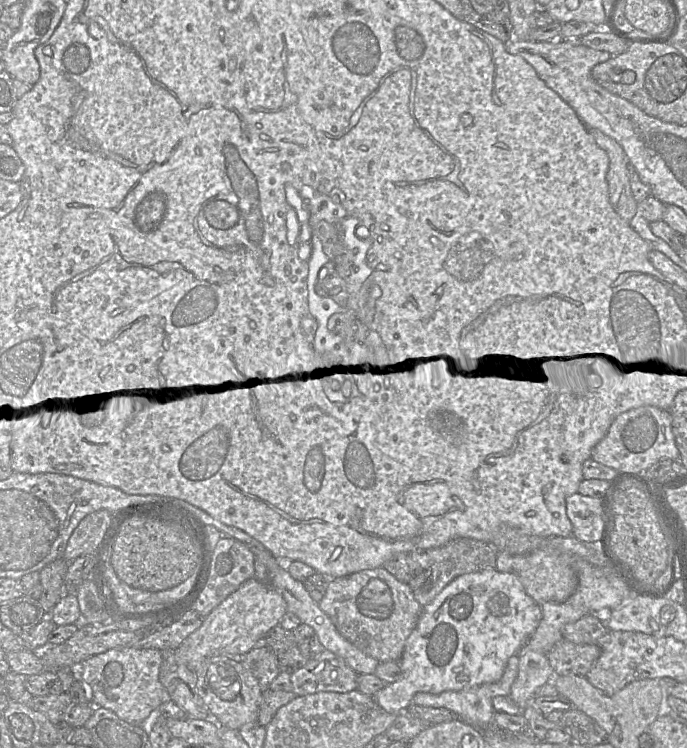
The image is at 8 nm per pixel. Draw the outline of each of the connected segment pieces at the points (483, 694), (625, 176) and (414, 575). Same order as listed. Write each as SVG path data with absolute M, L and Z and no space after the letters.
M513 655L509 658L503 676L493 683L486 683L460 691L444 691L439 694L418 692L413 697L412 703L418 706L433 708L446 708L453 711L458 719L469 724L481 732L493 728L493 716L496 713L493 707L493 699L497 696L509 696L511 686L518 674L519 656Z
M588 129L597 145L606 151L609 158L609 169L606 180L609 187L609 200L616 213L627 223L638 212L629 179L629 158L621 145L613 138L598 129Z
M466 537L453 539L439 547L409 552L407 553L410 569L408 585L413 592L414 598L424 607L458 576L496 569L497 555L498 549L495 545Z

